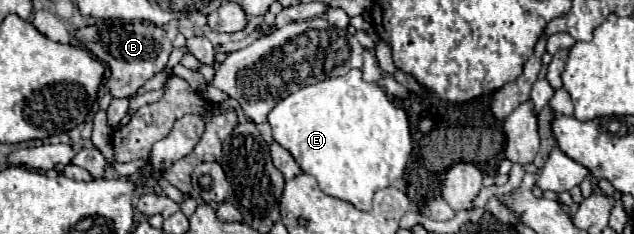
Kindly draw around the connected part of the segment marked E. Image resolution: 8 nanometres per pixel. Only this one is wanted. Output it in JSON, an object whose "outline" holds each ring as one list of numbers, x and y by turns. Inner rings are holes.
{"outline":[[350,70,346,76,328,78,314,86,300,88,270,110,268,122,274,140,294,156,306,174,312,174,318,180,324,194,346,200,364,212,370,210,374,192,400,180,410,162,412,136,406,112,396,108,378,86,366,84,360,70]]}

